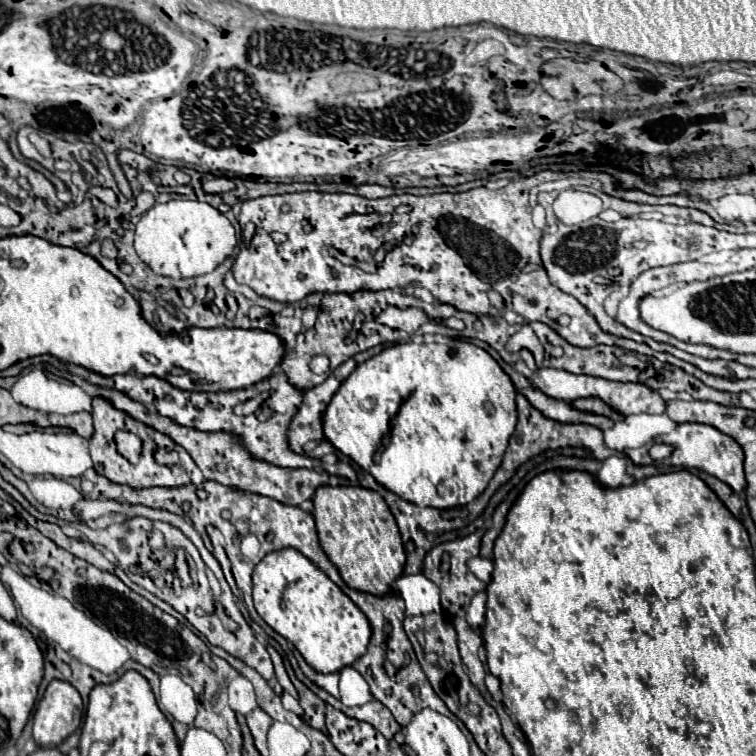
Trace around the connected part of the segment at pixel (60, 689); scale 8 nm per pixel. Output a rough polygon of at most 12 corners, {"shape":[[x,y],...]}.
{"shape":[[51,680],[33,714],[33,738],[61,744],[81,724],[83,700]]}

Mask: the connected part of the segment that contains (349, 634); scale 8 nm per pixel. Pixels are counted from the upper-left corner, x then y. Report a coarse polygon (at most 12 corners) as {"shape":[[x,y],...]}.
{"shape":[[295,548],[255,566],[259,616],[317,672],[367,652],[367,616]]}

